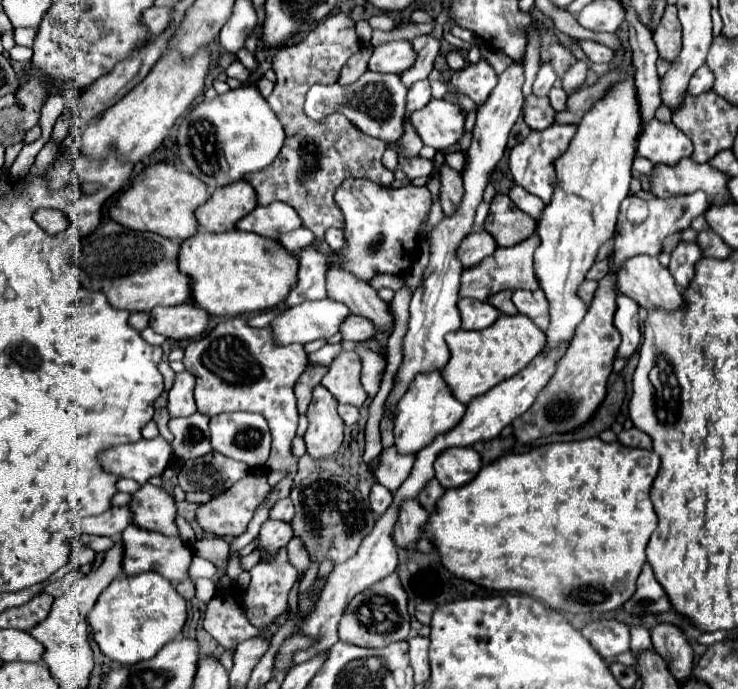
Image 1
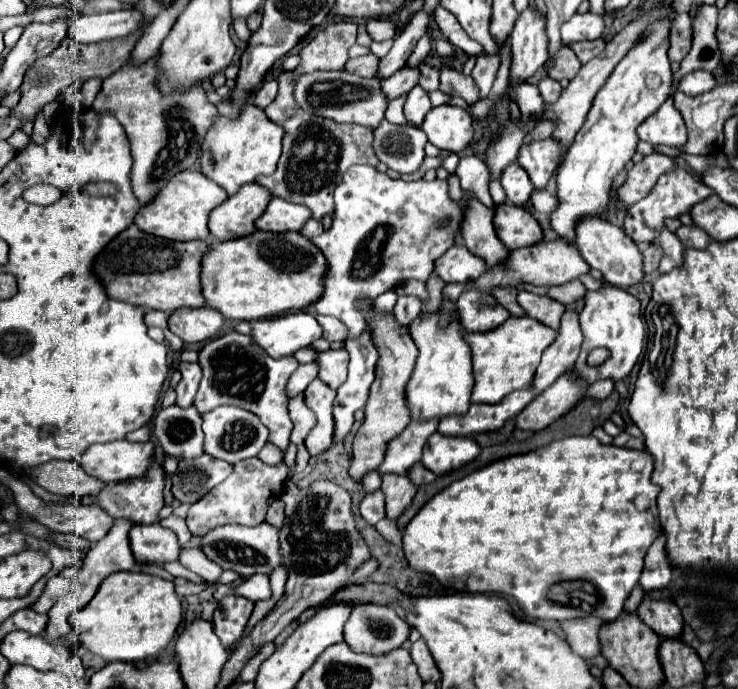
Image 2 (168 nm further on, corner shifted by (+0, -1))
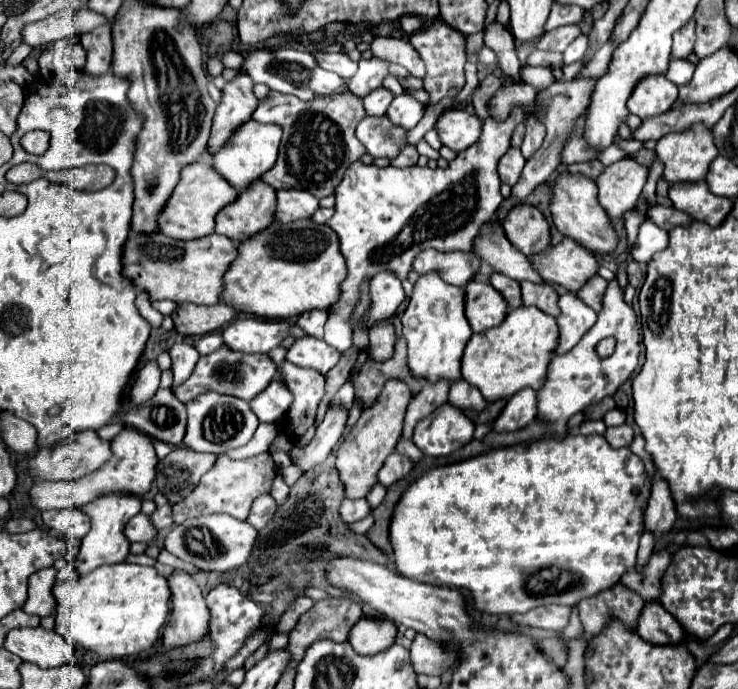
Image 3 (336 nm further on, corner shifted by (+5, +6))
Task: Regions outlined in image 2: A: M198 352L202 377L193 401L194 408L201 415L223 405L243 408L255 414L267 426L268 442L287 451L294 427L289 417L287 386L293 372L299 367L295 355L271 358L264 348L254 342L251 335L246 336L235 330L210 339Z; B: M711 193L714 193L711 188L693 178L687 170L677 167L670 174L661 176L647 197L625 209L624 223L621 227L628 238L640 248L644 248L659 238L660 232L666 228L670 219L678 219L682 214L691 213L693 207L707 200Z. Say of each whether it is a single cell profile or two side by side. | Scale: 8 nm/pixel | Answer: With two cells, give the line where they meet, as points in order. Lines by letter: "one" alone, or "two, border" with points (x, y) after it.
A: one
B: one

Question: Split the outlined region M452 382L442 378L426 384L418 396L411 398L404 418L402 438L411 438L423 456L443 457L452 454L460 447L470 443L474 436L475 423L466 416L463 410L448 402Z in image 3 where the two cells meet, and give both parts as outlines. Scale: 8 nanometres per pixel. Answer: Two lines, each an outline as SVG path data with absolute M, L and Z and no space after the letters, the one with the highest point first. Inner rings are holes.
M442 378L431 382L431 384L426 384L420 390L418 396L411 398L404 418L402 438L411 438L415 425L420 419L430 415L433 409L436 409L442 403L448 402L451 385L452 382L449 379Z
M446 402L416 423L411 439L423 456L443 457L470 443L475 425L463 410Z

